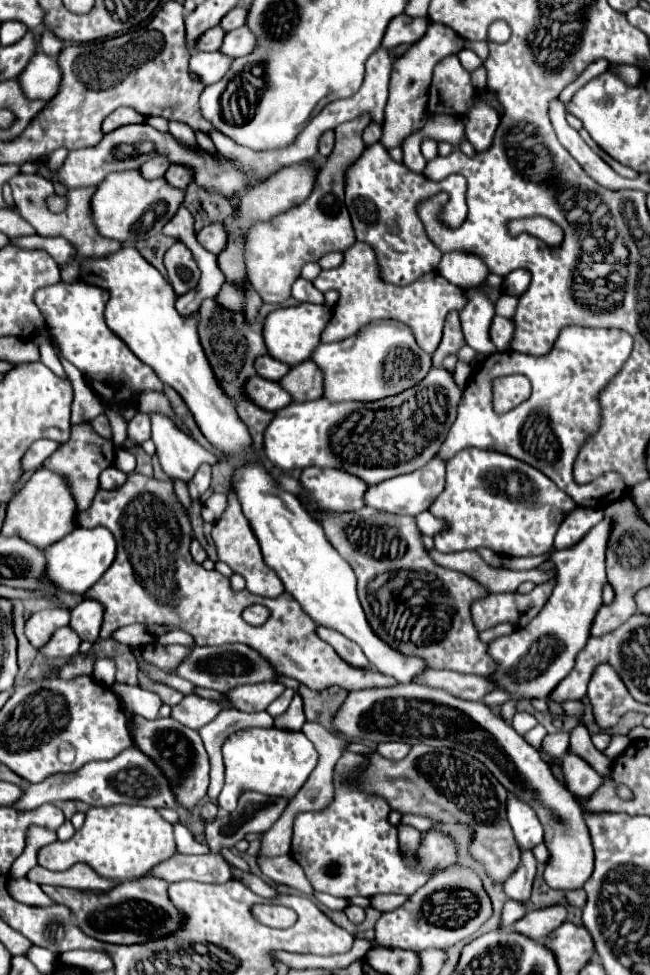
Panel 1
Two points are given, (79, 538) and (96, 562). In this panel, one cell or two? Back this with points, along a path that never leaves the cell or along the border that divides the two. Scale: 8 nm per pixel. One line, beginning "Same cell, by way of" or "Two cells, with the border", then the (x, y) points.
Same cell, by way of (87, 551)

